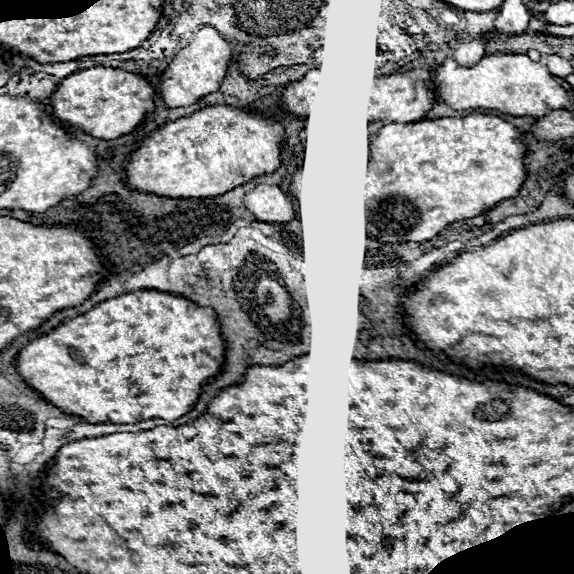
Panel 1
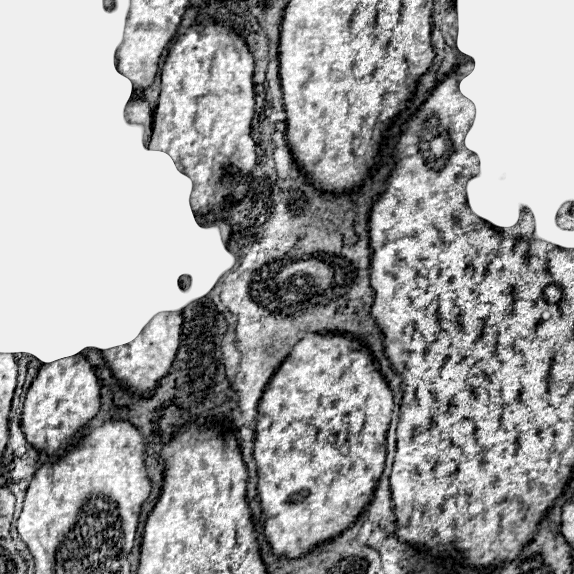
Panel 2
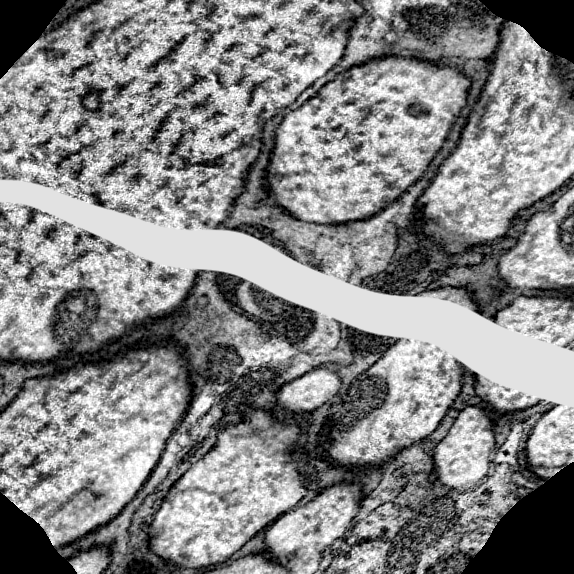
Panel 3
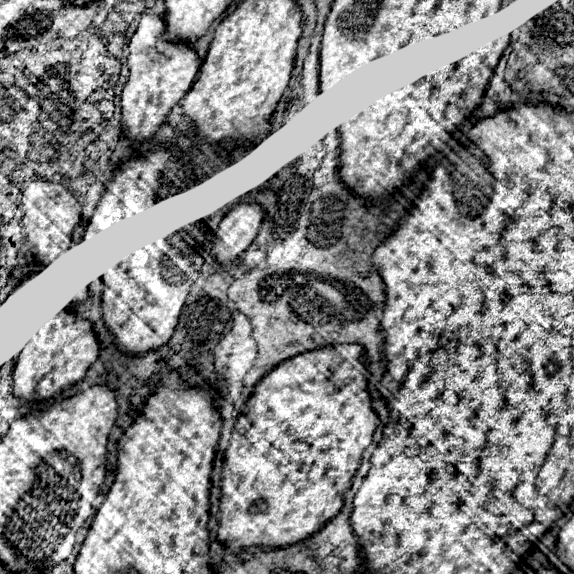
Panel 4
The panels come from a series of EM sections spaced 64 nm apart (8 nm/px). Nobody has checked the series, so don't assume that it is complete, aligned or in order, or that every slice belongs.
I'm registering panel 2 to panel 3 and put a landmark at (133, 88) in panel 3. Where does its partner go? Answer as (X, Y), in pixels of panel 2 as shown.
(527, 325)

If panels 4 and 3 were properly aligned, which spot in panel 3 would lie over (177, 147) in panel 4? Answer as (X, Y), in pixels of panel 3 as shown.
(316, 468)

